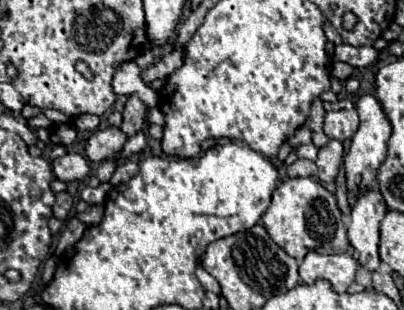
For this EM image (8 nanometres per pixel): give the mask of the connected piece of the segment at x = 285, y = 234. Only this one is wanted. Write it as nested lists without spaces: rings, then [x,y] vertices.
[[[297,177],[279,183],[261,223],[265,225],[273,241],[297,261],[301,261],[309,251],[331,255],[347,253],[351,247],[335,197],[315,177]]]

